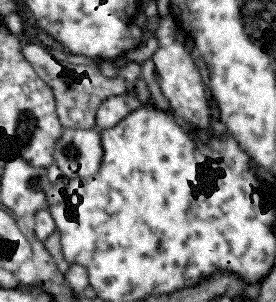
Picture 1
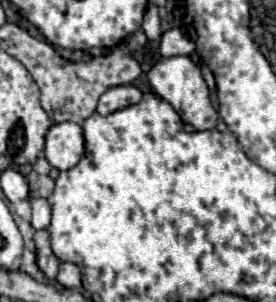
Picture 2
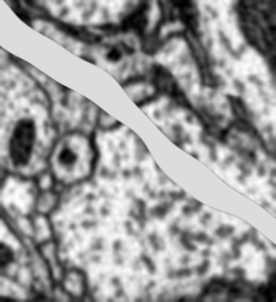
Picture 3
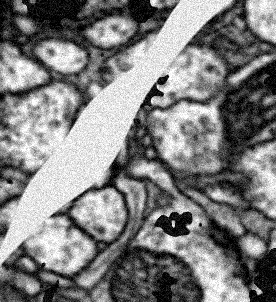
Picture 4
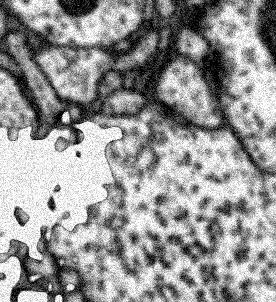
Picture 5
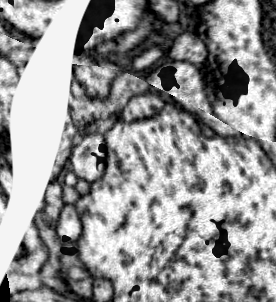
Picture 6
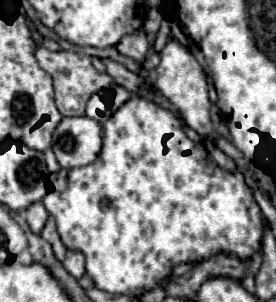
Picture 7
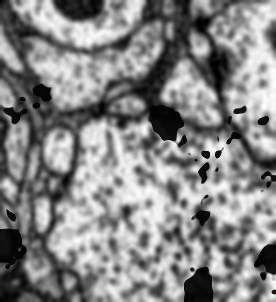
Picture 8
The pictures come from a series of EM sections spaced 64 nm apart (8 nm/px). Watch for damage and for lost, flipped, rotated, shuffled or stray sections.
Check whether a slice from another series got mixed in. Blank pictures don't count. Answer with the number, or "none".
4

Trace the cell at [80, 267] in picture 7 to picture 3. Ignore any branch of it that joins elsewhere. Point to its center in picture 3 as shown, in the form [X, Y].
[74, 282]

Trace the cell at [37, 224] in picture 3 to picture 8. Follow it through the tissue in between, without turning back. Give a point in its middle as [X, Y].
[43, 204]

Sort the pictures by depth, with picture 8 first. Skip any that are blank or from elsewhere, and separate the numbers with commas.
8, 5, 6, 2, 3, 1, 7

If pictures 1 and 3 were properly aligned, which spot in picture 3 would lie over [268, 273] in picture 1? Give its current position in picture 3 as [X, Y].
[267, 275]

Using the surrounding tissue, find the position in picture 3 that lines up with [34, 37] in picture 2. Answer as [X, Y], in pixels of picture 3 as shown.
[59, 27]

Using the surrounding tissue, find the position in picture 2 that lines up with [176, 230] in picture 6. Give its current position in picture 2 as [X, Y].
[152, 221]

